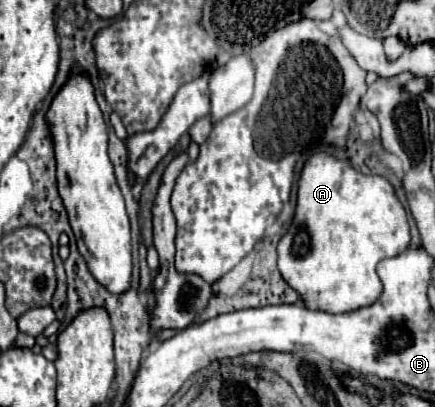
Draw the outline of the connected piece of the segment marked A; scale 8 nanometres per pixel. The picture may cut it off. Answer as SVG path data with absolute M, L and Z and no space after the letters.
M315 152L301 170L295 216L289 230L279 240L277 264L285 282L301 294L307 308L337 314L373 304L383 290L383 282L375 272L377 262L403 252L409 242L411 234L405 208L395 196L395 190L387 178L365 176L355 170L347 158Z

